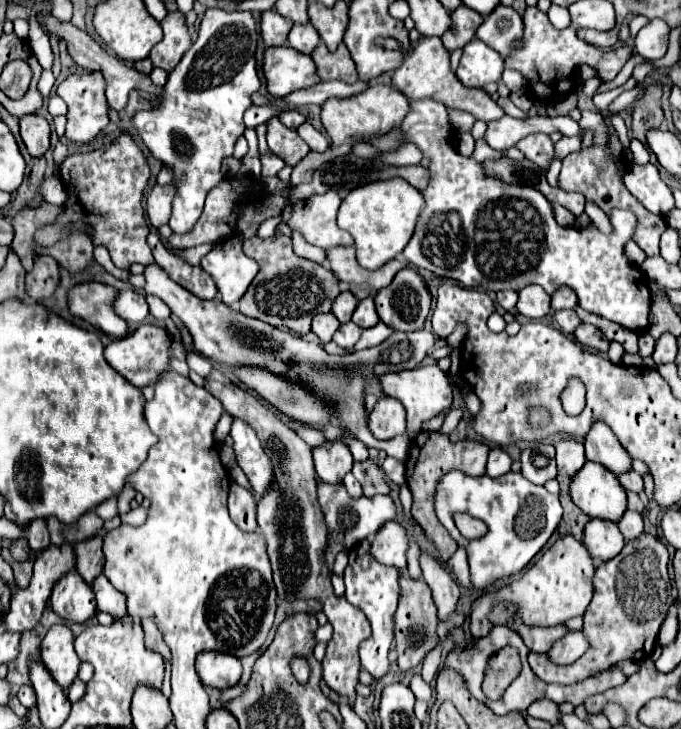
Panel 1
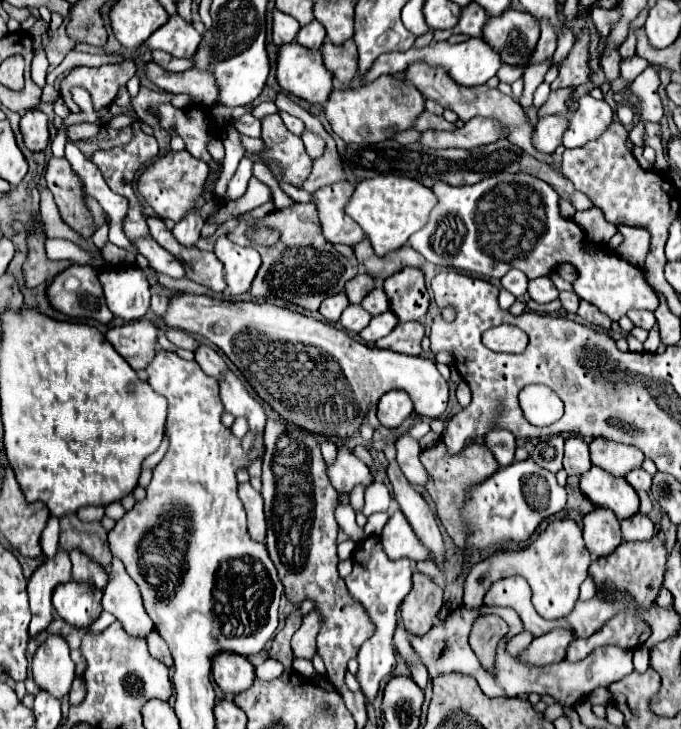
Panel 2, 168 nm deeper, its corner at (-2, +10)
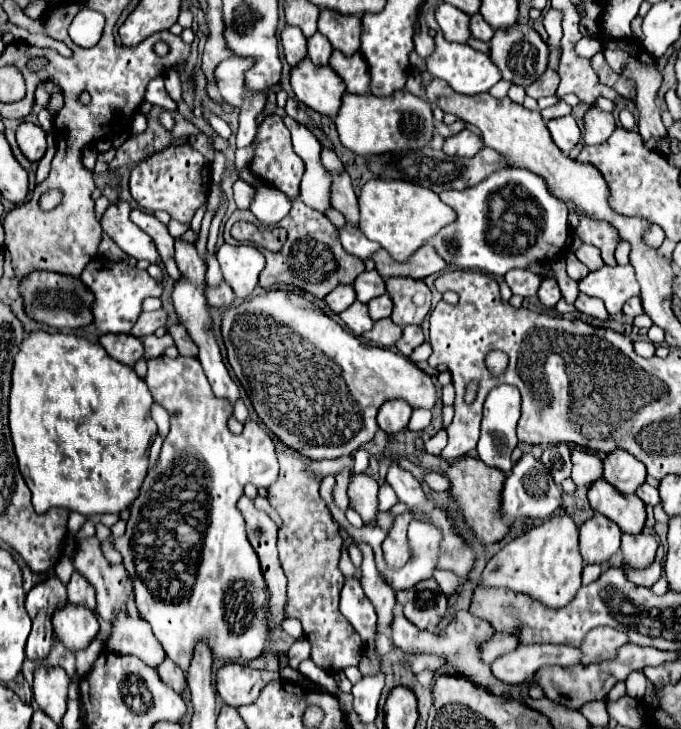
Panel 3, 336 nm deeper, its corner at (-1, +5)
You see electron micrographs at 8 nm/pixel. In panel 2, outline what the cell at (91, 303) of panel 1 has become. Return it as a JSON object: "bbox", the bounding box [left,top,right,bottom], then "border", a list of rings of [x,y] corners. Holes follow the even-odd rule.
{"bbox":[48,264,114,324],"border":[[[74,264],[60,272],[48,286],[48,298],[56,310],[68,316],[94,318],[102,324],[110,324],[114,320],[114,314],[106,306],[98,272],[92,266]],[[68,278],[76,278],[80,286],[76,290],[74,288],[68,290],[66,288]]]}

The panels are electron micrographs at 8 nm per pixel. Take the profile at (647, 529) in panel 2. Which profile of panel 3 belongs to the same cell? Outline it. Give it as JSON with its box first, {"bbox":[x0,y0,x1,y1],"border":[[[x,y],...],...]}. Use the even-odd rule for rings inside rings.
{"bbox":[621,531,659,569],"border":[[[643,531],[641,535],[623,535],[621,537],[623,561],[633,569],[649,567],[655,561],[657,547],[659,547],[659,543],[647,531]]]}

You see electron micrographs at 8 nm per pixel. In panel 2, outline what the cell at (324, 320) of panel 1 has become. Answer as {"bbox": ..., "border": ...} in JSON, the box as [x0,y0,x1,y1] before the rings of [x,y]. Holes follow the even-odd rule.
{"bbox":[318,292,350,324],"border":[[[340,292],[340,294],[336,294],[336,296],[326,298],[326,300],[320,304],[320,310],[318,310],[318,312],[322,314],[322,318],[324,318],[326,322],[336,324],[338,318],[340,318],[340,314],[344,312],[344,308],[346,308],[348,304],[350,304],[350,302],[348,302],[346,294]]]}

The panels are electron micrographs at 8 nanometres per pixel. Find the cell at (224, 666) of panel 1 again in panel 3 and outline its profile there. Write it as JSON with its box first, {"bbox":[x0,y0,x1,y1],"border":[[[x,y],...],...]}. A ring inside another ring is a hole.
{"bbox":[215,663,279,707],"border":[[[225,663],[217,671],[215,685],[217,685],[217,693],[227,705],[241,707],[257,701],[261,689],[275,679],[279,679],[279,673],[257,671],[241,663]]]}

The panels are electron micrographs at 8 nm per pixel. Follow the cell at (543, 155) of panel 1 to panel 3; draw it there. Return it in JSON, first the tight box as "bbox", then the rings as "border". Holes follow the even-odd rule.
{"bbox":[547,115,581,153],"border":[[[571,115],[551,119],[551,121],[547,121],[547,127],[549,127],[551,137],[557,143],[557,147],[563,149],[565,153],[569,153],[581,139],[581,129]]]}

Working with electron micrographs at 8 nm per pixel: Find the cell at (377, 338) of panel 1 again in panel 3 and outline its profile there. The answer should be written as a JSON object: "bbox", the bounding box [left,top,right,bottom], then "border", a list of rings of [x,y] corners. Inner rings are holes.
{"bbox":[361,319,403,347],"border":[[[379,319],[379,321],[375,321],[373,329],[369,333],[363,333],[361,337],[365,341],[381,345],[381,347],[395,347],[401,333],[403,333],[403,329],[399,325],[393,325],[391,319]]]}

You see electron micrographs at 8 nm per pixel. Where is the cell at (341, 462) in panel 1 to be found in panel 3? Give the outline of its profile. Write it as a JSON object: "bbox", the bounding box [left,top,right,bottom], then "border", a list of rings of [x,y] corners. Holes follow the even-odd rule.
{"bbox":[349,473,379,525],"border":[[[353,473],[349,483],[349,505],[361,515],[365,525],[373,525],[377,519],[377,491],[379,485],[365,473]]]}

